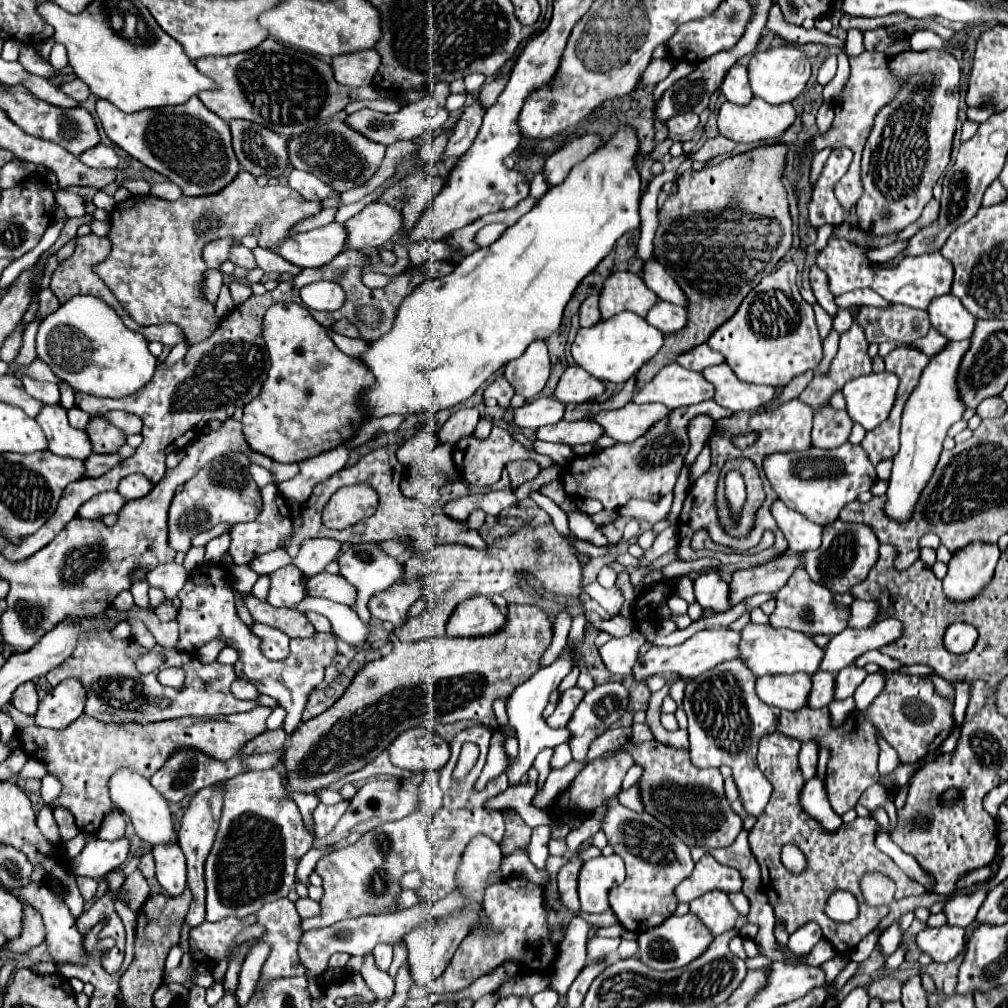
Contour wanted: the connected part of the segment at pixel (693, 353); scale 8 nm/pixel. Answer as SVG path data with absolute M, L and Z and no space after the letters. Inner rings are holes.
M699 344L699 346L691 348L689 352L679 354L675 362L681 364L681 366L685 366L685 368L689 368L689 370L701 372L703 368L707 368L707 366L711 366L711 364L721 364L721 362L725 362L725 360L723 360L723 356L721 356L719 352L711 350L707 344Z

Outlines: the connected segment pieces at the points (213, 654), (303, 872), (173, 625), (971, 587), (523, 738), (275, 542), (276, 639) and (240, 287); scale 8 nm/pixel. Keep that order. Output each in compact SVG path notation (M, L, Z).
M211 640L211 642L207 642L203 648L199 648L199 652L197 652L197 658L201 660L201 662L213 662L215 658L217 658L217 654L221 652L221 648L223 648L225 644L219 644L219 640Z
M327 846L327 848L311 848L299 862L299 868L297 868L297 882L307 882L309 880L309 874L315 870L315 864L317 860L321 860L321 856L337 850L339 846Z
M133 606L131 610L129 610L129 616L127 618L131 618L131 616L137 616L137 618L141 618L145 624L147 624L147 628L153 632L153 636L155 636L155 640L157 640L157 644L159 646L163 646L163 648L169 648L169 650L177 650L177 642L179 642L179 622L177 620L171 620L171 622L159 622L155 616L147 616L147 612L145 610L139 610L137 606Z
M971 542L959 548L947 566L943 592L951 600L969 600L991 582L999 560L999 548L991 542Z
M565 648L565 654L561 654L551 666L547 666L547 668L543 668L541 672L533 674L525 684L517 686L515 692L509 696L509 700L507 700L507 714L509 714L509 722L511 722L511 726L515 728L517 738L519 738L519 758L517 758L517 762L511 764L509 770L507 770L509 786L517 784L517 782L521 780L521 776L527 774L527 770L531 768L535 756L537 756L543 748L553 748L553 746L559 746L559 744L563 744L563 742L569 740L569 734L557 732L557 730L553 730L553 728L547 726L547 722L543 720L543 710L545 710L547 702L549 702L551 692L555 692L555 690L559 688L561 680L571 672L571 668L573 668L575 662L577 662L577 652L571 652L569 648Z
M275 484L263 488L263 510L253 522L235 524L231 528L231 546L229 554L235 564L249 564L255 556L277 550L283 542L283 536L291 532L291 512L279 512L277 506L279 490Z
M255 622L255 624L253 624L253 632L263 640L261 652L263 652L267 658L271 658L271 656L269 656L271 648L287 648L287 644L289 644L289 636L287 636L285 632L281 632L279 628L271 628L271 626L267 626L267 624Z
M233 282L231 286L231 296L233 296L233 302L239 306L243 300L247 300L253 292L251 292L251 286L249 284L243 284L243 282Z

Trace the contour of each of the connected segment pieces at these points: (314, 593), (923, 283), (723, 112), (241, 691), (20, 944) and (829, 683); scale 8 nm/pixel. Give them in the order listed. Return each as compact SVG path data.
M323 571L306 581L305 593L311 597L345 600L345 596L349 596L349 584L343 576Z
M829 238L827 246L817 254L817 266L827 274L829 290L833 296L857 288L871 288L891 304L905 304L911 308L927 308L931 298L947 294L953 282L953 266L939 252L929 252L921 256L905 256L893 268L885 268L883 262L871 262L867 258L869 246L855 244L847 238Z
M753 96L749 104L739 106L725 100L717 112L719 132L735 142L755 142L777 138L795 120L791 104L767 104Z
M235 680L235 684L231 686L231 692L239 700L255 700L259 696L257 688L251 682L243 682L243 680Z
M29 906L29 908L23 908L23 932L17 938L7 940L5 948L9 948L11 954L25 954L33 946L39 946L43 938L45 938L43 918L33 906Z
M817 670L811 678L811 682L813 682L813 686L811 686L811 692L807 696L807 706L809 708L827 706L833 700L833 684L835 684L833 674Z

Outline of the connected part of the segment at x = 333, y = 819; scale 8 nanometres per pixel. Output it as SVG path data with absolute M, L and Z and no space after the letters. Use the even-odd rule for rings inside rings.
M343 800L335 806L325 806L325 804L319 804L313 812L313 818L315 818L315 832L319 838L325 838L327 834L331 834L331 830L335 828L335 824L339 822L339 818L345 813L349 806L350 800Z

